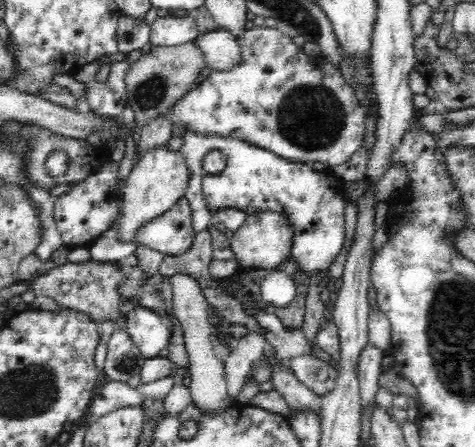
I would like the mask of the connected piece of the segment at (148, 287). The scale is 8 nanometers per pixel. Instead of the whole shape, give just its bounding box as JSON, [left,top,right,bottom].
[119,264,177,334]

